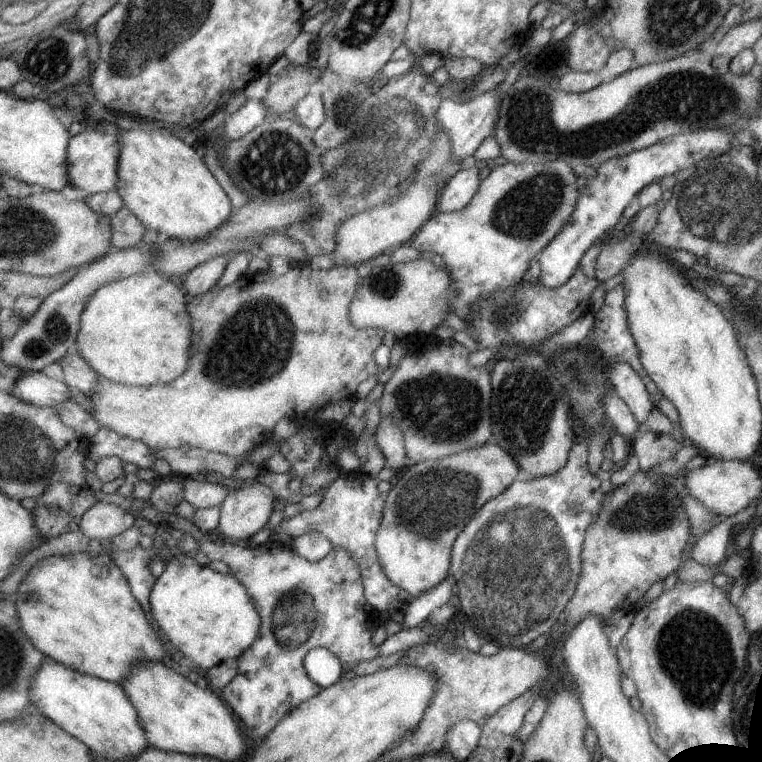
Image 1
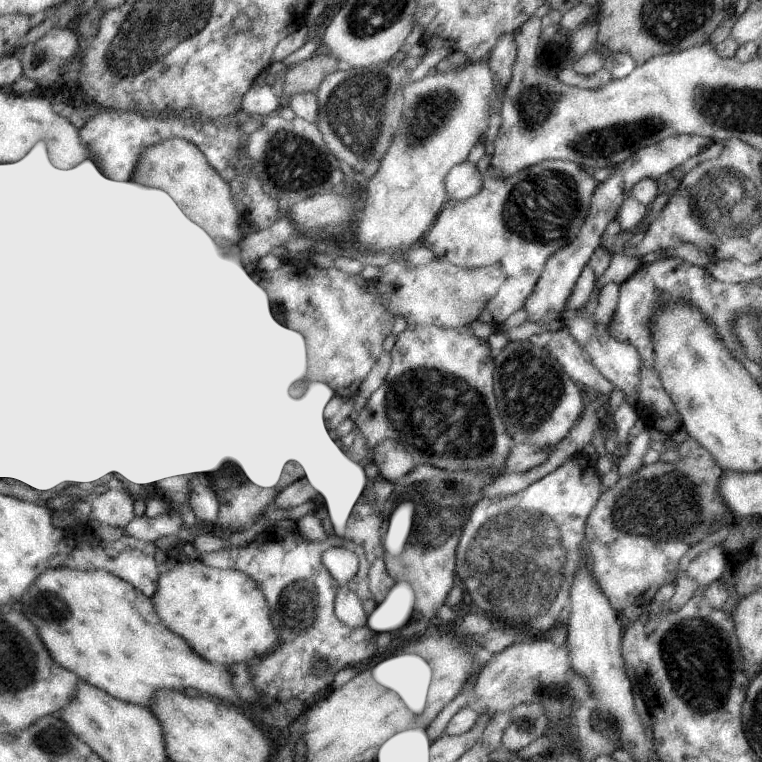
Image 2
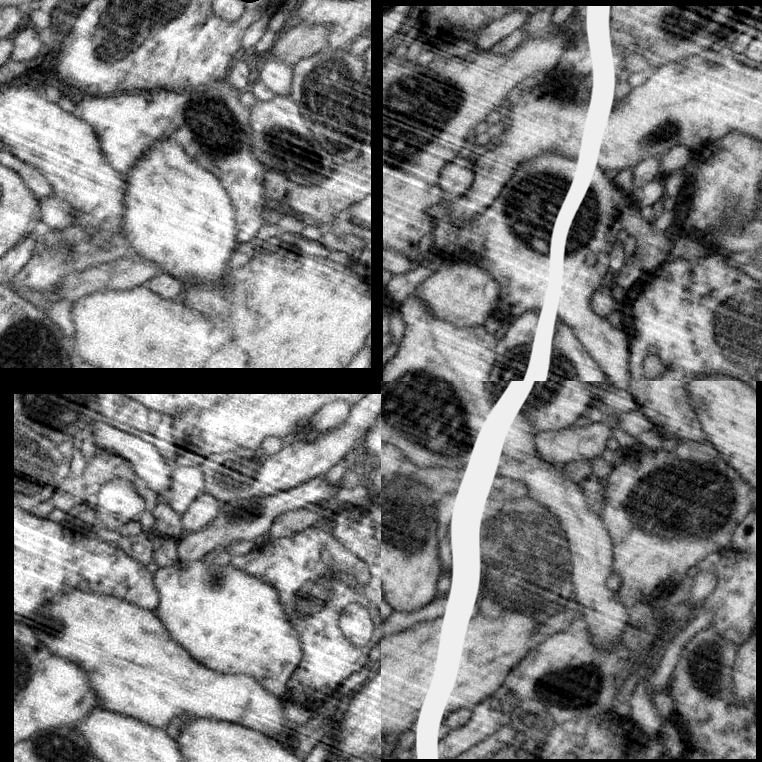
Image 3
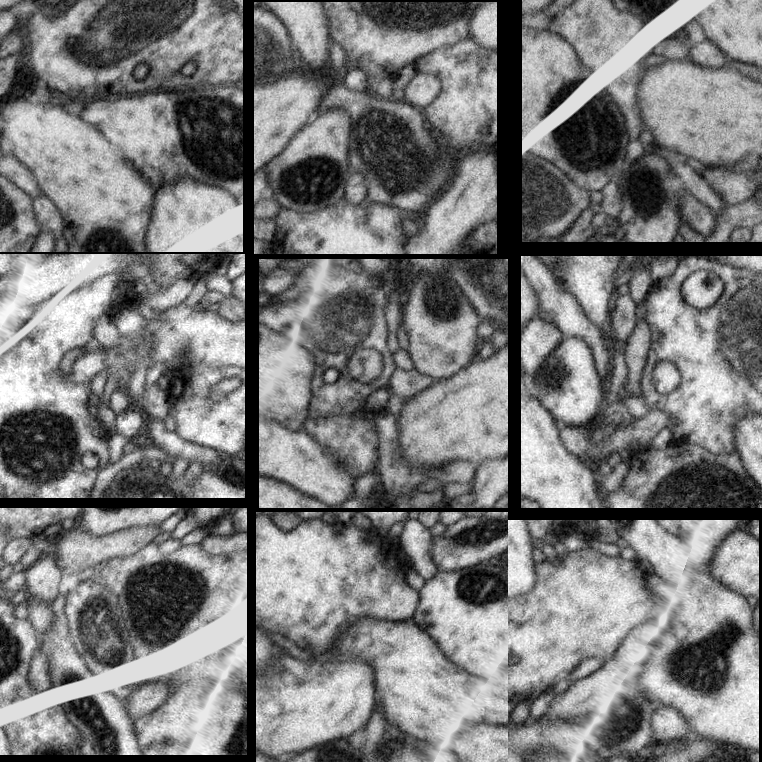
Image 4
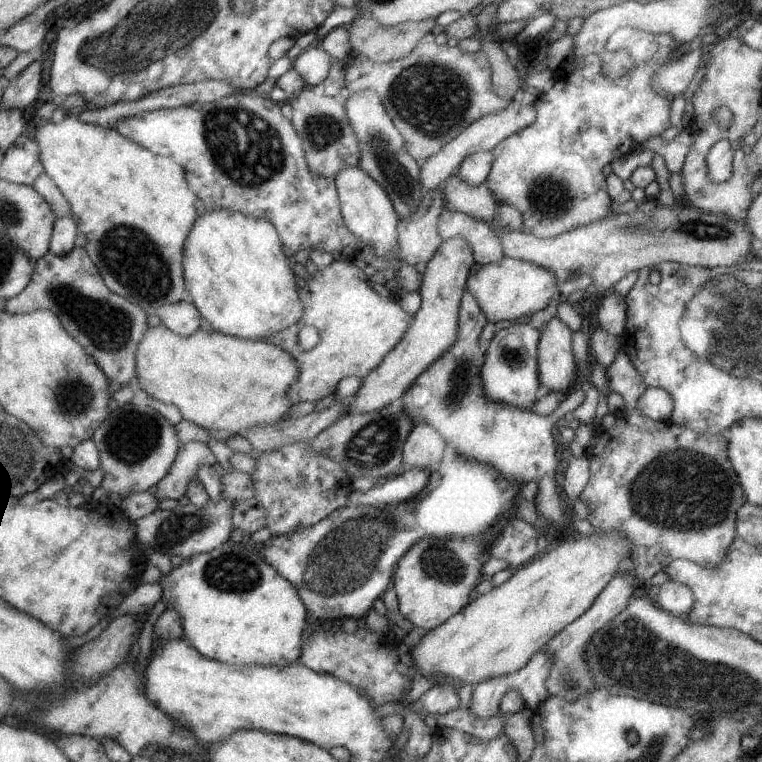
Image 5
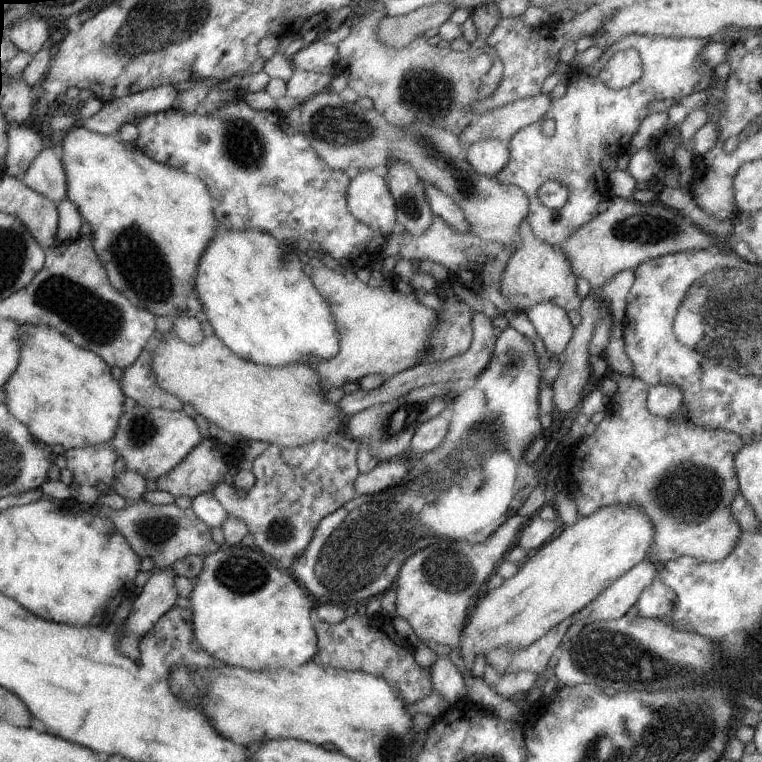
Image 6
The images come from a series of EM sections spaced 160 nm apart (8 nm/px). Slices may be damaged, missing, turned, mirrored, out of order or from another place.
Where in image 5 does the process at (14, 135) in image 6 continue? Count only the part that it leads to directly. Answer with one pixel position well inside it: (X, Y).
(19, 167)

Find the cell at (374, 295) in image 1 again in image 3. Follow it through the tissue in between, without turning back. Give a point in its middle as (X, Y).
(460, 294)

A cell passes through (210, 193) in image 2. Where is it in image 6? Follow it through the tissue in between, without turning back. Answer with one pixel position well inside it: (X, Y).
(251, 288)

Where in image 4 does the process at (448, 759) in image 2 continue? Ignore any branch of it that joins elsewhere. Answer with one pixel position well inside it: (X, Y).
(493, 479)

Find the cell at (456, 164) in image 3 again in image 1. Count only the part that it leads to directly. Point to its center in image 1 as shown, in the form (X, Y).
(462, 187)

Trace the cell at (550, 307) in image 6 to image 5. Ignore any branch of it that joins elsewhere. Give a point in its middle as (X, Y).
(556, 367)

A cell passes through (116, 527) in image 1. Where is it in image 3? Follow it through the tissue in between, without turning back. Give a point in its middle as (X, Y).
(116, 503)

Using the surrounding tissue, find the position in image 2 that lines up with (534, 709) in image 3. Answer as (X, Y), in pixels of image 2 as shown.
(529, 710)

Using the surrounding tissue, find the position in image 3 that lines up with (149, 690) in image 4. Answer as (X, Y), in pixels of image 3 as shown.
(396, 178)

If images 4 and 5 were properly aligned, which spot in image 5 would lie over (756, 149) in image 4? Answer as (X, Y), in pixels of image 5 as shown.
(231, 402)

